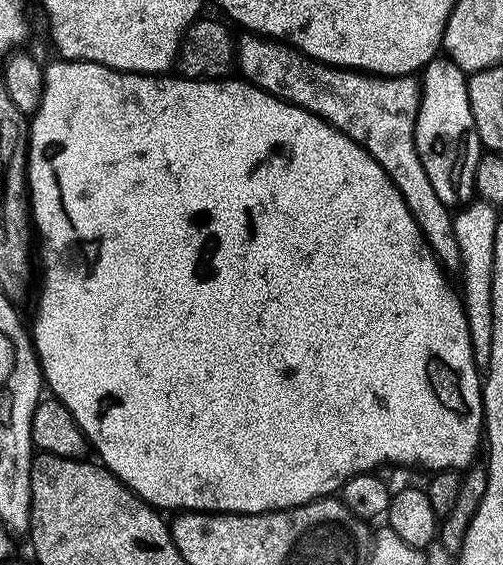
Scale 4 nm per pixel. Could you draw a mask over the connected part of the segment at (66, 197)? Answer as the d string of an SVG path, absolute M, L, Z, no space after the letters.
M92 61L58 64L62 65L54 65L45 70L42 101L28 125L28 196L32 225L40 238L40 245L42 241L42 257L46 260L46 270L42 273L42 290L38 293L38 310L34 313L32 340L49 392L51 389L54 392L51 394L60 403L64 403L64 407L68 407L74 422L85 435L89 448L98 452L97 460L106 466L109 473L119 477L141 501L148 502L159 511L174 509L173 511L188 513L276 513L337 494L345 481L358 473L377 470L377 465L423 465L429 471L465 471L475 464L474 456L477 455L478 448L481 450L484 445L484 381L472 355L466 310L462 307L459 294L450 290L438 258L424 244L422 230L414 221L414 214L406 206L401 191L394 186L393 179L382 170L380 163L376 163L376 159L368 155L366 149L357 145L351 137L344 136L339 129L333 129L322 117L242 79L191 79L189 76L121 73L118 69L109 69Z

